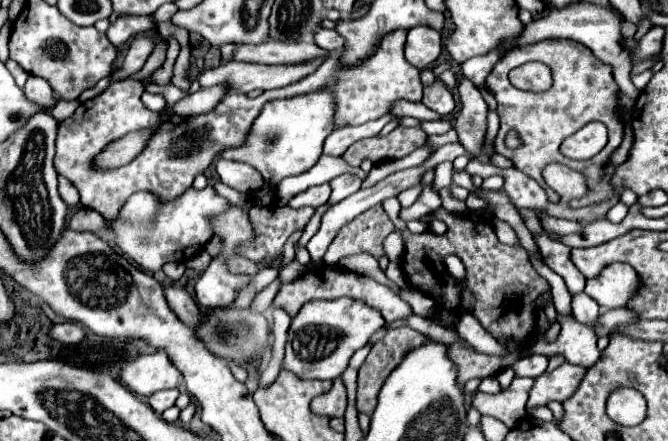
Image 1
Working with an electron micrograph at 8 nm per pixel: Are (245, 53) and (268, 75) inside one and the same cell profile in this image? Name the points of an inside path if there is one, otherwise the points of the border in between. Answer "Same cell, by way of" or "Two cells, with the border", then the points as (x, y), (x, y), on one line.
Two cells, with the border (233, 61), (267, 65), (292, 65), (299, 64), (300, 62), (312, 61), (313, 59), (327, 56)

